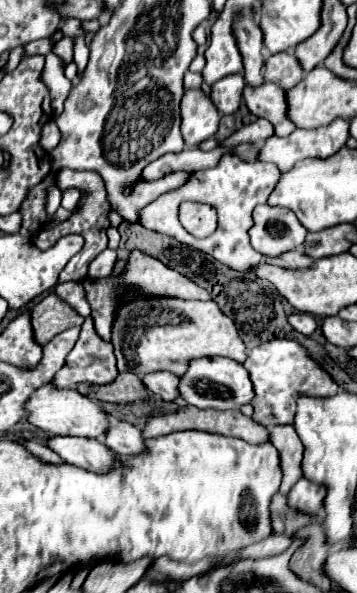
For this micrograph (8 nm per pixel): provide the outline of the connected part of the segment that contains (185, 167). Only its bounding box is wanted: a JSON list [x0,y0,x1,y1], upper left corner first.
[140,147,228,181]

